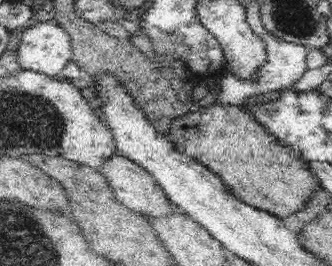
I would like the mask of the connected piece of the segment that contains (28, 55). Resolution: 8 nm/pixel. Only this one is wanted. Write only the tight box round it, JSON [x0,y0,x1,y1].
[16,21,72,77]

